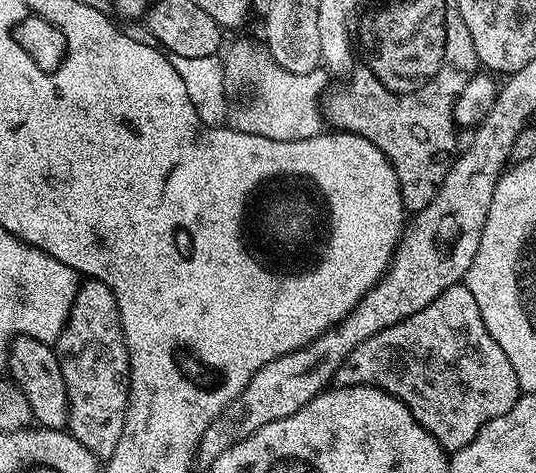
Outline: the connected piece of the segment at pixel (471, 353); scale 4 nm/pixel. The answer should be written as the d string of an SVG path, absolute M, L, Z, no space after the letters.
M465 283L448 286L424 310L360 342L336 370L333 383L339 388L372 386L400 398L412 418L450 454L468 446L492 418L508 414L520 395L516 370L488 334Z

